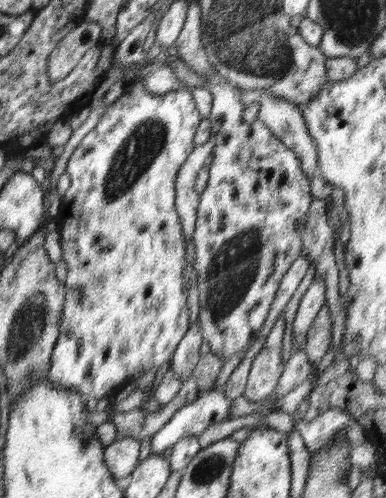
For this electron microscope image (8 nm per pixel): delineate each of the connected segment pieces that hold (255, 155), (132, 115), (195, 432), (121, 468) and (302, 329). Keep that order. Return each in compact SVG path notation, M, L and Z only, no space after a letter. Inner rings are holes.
M198 1L189 4L185 23L174 45L189 68L208 81L207 88L212 94L212 112L207 119L210 121L214 150L207 185L199 196L196 211L193 268L198 275L199 323L203 340L208 342L211 352L230 361L260 332L283 274L301 254L302 235L308 218L306 214L313 195L298 156L282 145L282 141L272 134L263 121L246 123L242 120L245 106L240 100L240 92L213 70L201 43L201 8Z
M136 82L136 84L130 84L112 105L108 105L108 108L104 110L104 116L94 126L94 130L90 130L82 138L68 160L68 167L65 171L71 176L71 185L63 197L68 210L64 212L62 230L60 230L62 258L68 266L68 273L62 282L65 286L65 299L59 322L60 334L51 354L52 362L46 377L57 387L76 389L89 411L95 411L98 400L107 397L112 390L122 387L130 379L138 378L151 368L156 368L158 371L161 366L170 364L173 361L173 352L189 329L190 316L186 305L188 293L185 290L185 278L182 274L183 264L186 263L185 238L182 235L180 215L175 207L175 180L178 171L194 151L193 138L202 119L198 105L188 90L152 94L140 82Z
M216 389L201 394L194 402L177 410L174 416L151 436L152 454L162 454L187 436L198 436L212 424L229 418L231 400L223 389Z
M125 438L105 447L103 459L116 480L127 480L139 464L140 443L137 438Z
M315 278L300 300L292 322L293 338L303 343L315 316L320 312L320 307L326 302L326 285L321 278Z

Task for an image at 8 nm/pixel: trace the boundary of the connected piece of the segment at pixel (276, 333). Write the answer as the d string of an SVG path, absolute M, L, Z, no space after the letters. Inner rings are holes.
M282 311L265 338L263 347L252 362L252 369L249 372L243 393L246 400L266 399L274 392L285 364L281 354L284 329L284 311Z

